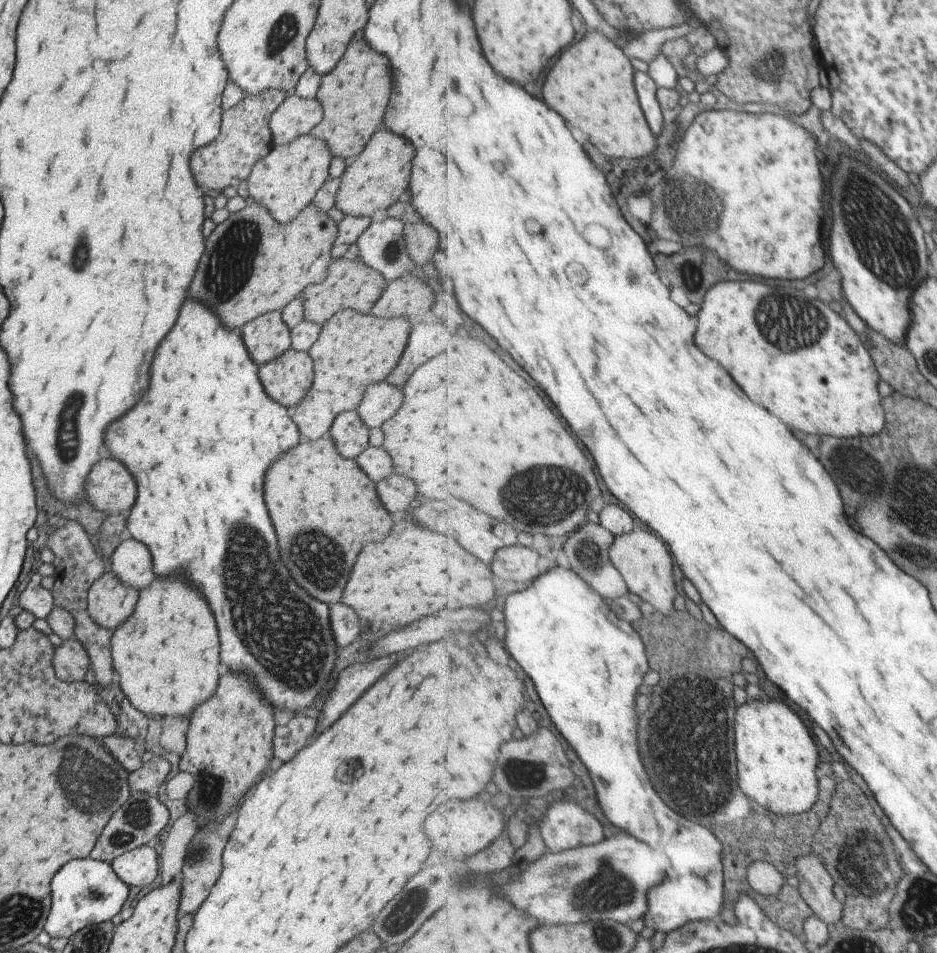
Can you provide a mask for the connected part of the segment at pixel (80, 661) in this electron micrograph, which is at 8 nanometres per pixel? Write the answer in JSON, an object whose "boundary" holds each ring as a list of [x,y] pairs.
{"boundary":[[[71,637],[54,648],[52,667],[60,681],[66,683],[83,681],[89,666],[90,660],[86,650],[77,639]]]}

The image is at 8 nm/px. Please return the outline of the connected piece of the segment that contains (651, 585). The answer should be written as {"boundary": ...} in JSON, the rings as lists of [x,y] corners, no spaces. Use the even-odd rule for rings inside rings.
{"boundary":[[[635,529],[633,532],[617,535],[610,550],[613,564],[622,572],[631,593],[651,604],[663,616],[670,615],[675,608],[675,564],[669,548],[663,539],[650,530]]]}

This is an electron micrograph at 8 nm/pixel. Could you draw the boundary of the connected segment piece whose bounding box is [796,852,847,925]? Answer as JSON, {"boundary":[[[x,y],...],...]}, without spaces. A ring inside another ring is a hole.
{"boundary":[[[811,852],[807,856],[796,855],[797,878],[802,895],[817,917],[828,925],[844,920],[847,906],[835,896],[835,878],[827,872],[821,858]]]}

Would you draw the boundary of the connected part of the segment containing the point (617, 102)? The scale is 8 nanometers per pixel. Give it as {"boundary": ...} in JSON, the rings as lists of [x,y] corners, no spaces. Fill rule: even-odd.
{"boundary":[[[589,30],[577,44],[573,44],[557,60],[557,64],[553,66],[553,70],[545,80],[543,96],[545,96],[545,102],[563,116],[563,120],[579,128],[585,136],[588,136],[592,147],[597,146],[605,156],[631,159],[643,159],[649,156],[651,160],[651,156],[657,154],[656,136],[643,110],[635,84],[635,73],[636,70],[631,66],[630,58],[625,56],[621,48],[617,48],[607,35]]]}

